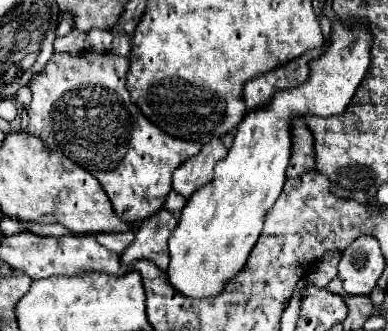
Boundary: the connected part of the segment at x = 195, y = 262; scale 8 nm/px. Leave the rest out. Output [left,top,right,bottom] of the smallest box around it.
[168,21,372,297]

